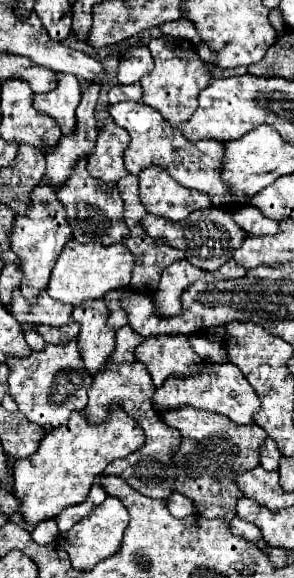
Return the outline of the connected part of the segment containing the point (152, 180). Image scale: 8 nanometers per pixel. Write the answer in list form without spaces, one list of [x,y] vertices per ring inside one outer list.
[[[147,168],[139,174],[141,202],[147,212],[179,222],[197,208],[209,208],[209,196],[177,184],[163,168]]]

